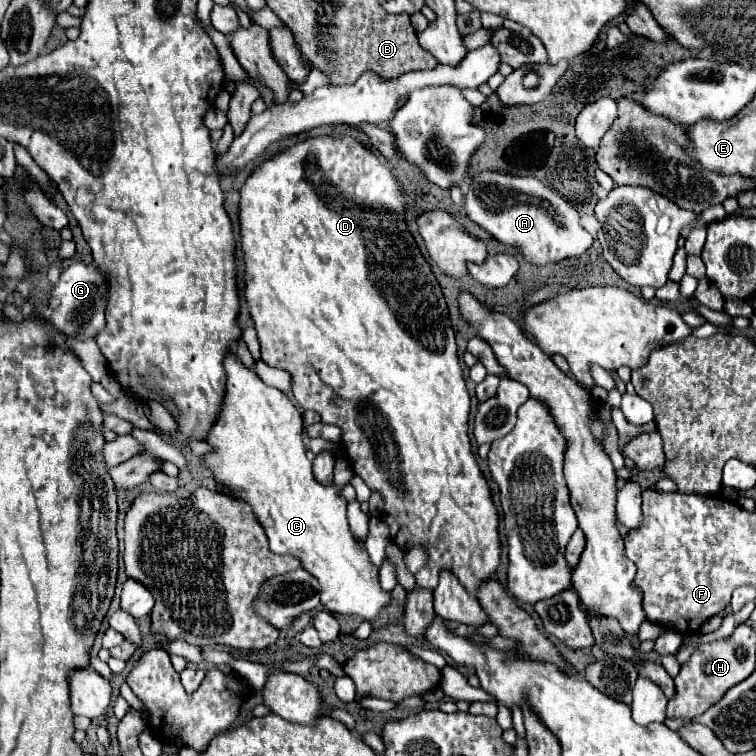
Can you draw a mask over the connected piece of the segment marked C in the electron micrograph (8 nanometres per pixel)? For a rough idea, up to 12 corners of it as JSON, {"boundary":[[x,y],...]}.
{"boundary":[[225,355],[201,457],[301,561],[327,611],[393,603],[351,533],[337,459],[313,477],[303,417]]}

